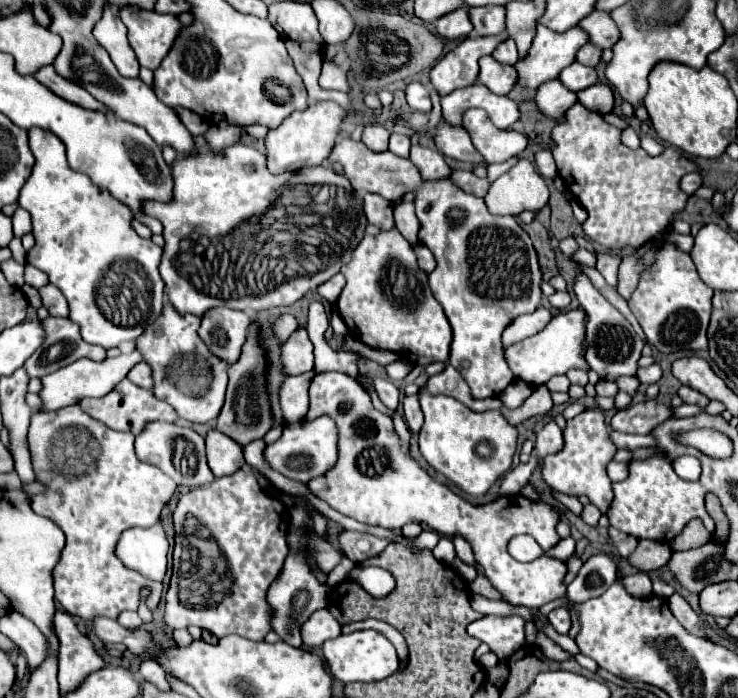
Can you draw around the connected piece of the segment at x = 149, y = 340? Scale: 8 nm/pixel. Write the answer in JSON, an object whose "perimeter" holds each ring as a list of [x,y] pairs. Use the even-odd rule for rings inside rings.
{"perimeter":[[[166,303],[162,315],[154,323],[150,323],[150,327],[146,327],[146,331],[136,339],[136,349],[142,351],[144,361],[152,367],[154,395],[170,403],[182,419],[194,423],[208,423],[216,419],[222,409],[226,383],[228,383],[226,377],[228,363],[214,357],[214,353],[202,343],[202,339],[196,333],[198,327],[200,327],[200,317],[182,315]],[[190,393],[204,393],[204,395],[190,395]]]}

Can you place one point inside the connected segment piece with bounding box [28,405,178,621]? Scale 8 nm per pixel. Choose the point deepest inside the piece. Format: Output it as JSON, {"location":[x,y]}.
{"location":[94,503]}

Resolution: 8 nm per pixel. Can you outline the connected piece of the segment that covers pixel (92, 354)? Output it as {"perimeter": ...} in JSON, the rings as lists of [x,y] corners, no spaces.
{"perimeter":[[[46,317],[42,327],[46,327],[46,339],[42,341],[42,347],[38,347],[38,351],[34,351],[34,355],[24,363],[28,377],[40,379],[84,357],[94,361],[106,359],[106,349],[82,341],[80,327],[68,317]]]}

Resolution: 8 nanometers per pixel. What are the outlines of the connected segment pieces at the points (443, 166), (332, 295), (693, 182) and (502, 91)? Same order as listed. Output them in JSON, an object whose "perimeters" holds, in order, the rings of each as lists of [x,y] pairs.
{"perimeters":[[[[419,144],[411,145],[409,159],[419,169],[425,180],[449,177],[452,173],[444,160],[444,156],[436,150],[424,148]]],[[[338,273],[338,275],[334,275],[332,279],[328,279],[326,283],[322,283],[320,287],[318,287],[318,293],[326,299],[326,301],[330,301],[330,303],[334,303],[336,299],[338,299],[338,295],[342,293],[342,287],[344,287],[344,277]]],[[[686,173],[682,179],[680,179],[680,187],[686,195],[692,195],[698,187],[702,185],[702,179],[700,179],[700,173]]],[[[486,55],[486,57],[480,59],[478,83],[486,85],[496,95],[508,95],[508,91],[516,83],[516,71],[514,71],[512,65],[496,63],[496,59],[492,59],[490,55]]]]}

